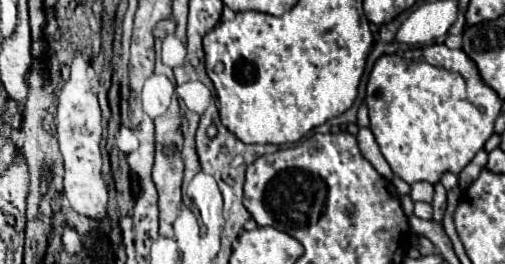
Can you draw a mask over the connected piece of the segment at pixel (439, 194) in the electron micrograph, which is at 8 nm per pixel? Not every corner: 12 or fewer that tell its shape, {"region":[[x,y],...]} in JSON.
{"region":[[435,186],[433,218],[441,222],[447,208],[447,190]]}

